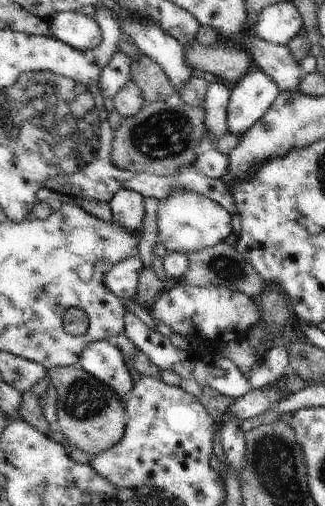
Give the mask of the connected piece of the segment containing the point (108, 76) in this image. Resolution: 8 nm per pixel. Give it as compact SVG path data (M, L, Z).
M117 50L109 63L103 68L100 75L100 86L102 96L105 98L114 96L131 77L131 64L133 59L126 55L124 51Z

